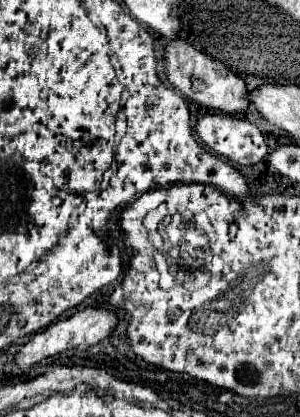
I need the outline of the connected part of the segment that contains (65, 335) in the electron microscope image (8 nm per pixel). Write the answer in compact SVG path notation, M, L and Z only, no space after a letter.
M88 306L76 314L72 314L70 318L64 318L64 320L58 320L54 324L50 324L44 332L38 332L34 338L30 338L22 350L18 352L16 356L16 364L18 366L26 366L26 364L34 364L34 362L40 362L42 358L48 358L48 356L54 356L54 354L60 354L64 350L70 350L74 346L80 346L80 344L98 344L100 340L108 338L110 332L118 326L118 316L114 310L110 308L94 308L94 306Z

